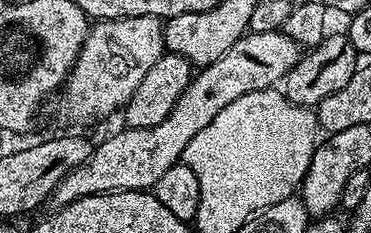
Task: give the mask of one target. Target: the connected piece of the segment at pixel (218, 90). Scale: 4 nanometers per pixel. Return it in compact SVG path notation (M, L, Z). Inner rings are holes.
M282 30L277 32L252 32L241 37L217 62L204 64L192 75L189 86L185 88L185 94L177 98L177 106L169 110L169 118L157 122L157 126L145 126L144 128L120 127L120 132L115 132L112 136L104 138L100 144L96 143L91 150L89 157L81 166L77 166L61 182L57 182L57 190L53 190L49 204L52 209L64 208L73 202L77 202L86 196L102 196L104 192L142 192L144 190L154 189L157 178L169 170L169 166L180 163L183 158L185 146L200 130L205 130L229 102L237 102L241 94L253 94L257 90L276 87L282 81L285 74L289 74L291 67L299 61L301 55L300 45L293 43Z

